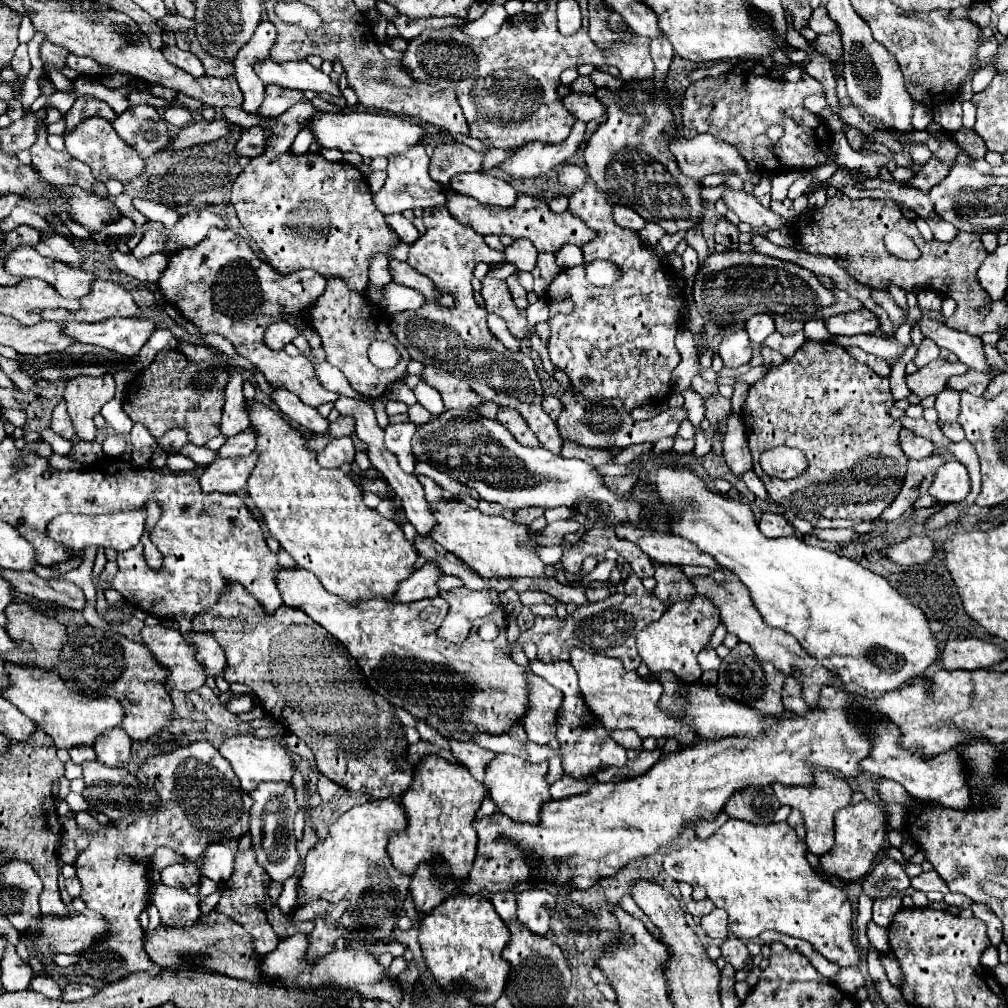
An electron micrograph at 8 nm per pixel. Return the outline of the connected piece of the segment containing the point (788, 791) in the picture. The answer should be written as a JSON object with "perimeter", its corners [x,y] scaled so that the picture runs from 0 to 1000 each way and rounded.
{"perimeter":[[[814,762],[808,765],[808,776],[805,780],[775,780],[775,778],[767,778],[769,790],[775,798],[785,800],[785,802],[793,802],[797,808],[797,815],[799,815],[799,837],[801,841],[814,849],[818,845],[822,845],[822,841],[826,839],[826,808],[840,800],[844,796],[844,788],[846,784],[842,782],[842,778],[828,770],[826,766],[816,766]]]}

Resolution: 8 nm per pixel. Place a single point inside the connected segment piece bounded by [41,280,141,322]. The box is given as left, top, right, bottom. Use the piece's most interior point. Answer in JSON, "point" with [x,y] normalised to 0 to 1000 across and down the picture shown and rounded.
{"point":[105,298]}

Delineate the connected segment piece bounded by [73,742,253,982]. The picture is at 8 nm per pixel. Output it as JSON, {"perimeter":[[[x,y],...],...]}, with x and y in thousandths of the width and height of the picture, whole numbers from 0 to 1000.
{"perimeter":[[[191,736],[172,746],[148,750],[134,770],[158,786],[160,804],[156,808],[132,808],[108,817],[100,817],[88,810],[88,806],[74,808],[78,821],[92,825],[88,841],[82,843],[72,857],[80,875],[80,893],[86,901],[100,905],[108,915],[108,929],[88,940],[74,960],[76,966],[88,966],[104,974],[116,974],[138,962],[148,966],[158,966],[160,962],[142,944],[142,925],[138,919],[138,907],[150,895],[148,867],[152,845],[164,839],[184,851],[192,851],[207,835],[223,835],[247,825],[247,802],[251,794],[235,778],[229,758],[207,736]]]}

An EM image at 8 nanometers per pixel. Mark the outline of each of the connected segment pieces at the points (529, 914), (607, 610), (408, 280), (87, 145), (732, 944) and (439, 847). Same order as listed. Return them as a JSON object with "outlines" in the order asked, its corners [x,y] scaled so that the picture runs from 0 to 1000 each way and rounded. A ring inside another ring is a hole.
{"outlines":[[[[523,881],[513,887],[513,911],[531,927],[541,929],[547,923],[547,909],[553,907],[553,889],[543,883]]],[[[626,569],[620,577],[620,587],[610,587],[602,595],[572,603],[570,611],[563,611],[561,619],[557,619],[555,613],[533,611],[529,623],[523,625],[523,631],[515,631],[515,637],[529,637],[533,641],[533,653],[537,657],[564,655],[564,643],[572,641],[582,647],[586,645],[596,651],[614,653],[618,655],[620,665],[632,665],[632,661],[636,659],[636,651],[632,649],[632,639],[630,639],[632,625],[654,615],[658,607],[660,601],[648,591],[648,587],[642,587],[638,583],[634,571]],[[545,627],[549,627],[551,631],[545,631]]],[[[388,258],[388,260],[386,260],[386,272],[390,274],[392,280],[416,288],[418,292],[422,292],[422,296],[430,296],[430,294],[432,294],[432,290],[430,290],[430,288],[432,288],[432,286],[430,286],[430,280],[428,280],[426,276],[422,276],[420,272],[416,272],[414,268],[410,268],[404,260]]],[[[108,119],[106,123],[96,123],[96,139],[92,139],[94,131],[90,125],[76,125],[72,131],[66,131],[63,137],[64,137],[66,151],[74,159],[84,161],[92,169],[92,175],[96,179],[114,177],[118,181],[128,181],[142,171],[142,165],[144,165],[142,159],[136,155],[136,151],[132,151],[132,147],[128,147],[128,143],[124,143],[124,139],[116,135],[116,131],[112,131],[112,125],[108,123]]],[[[721,931],[715,937],[715,946],[717,946],[719,954],[723,954],[729,962],[735,962],[739,958],[739,952],[743,950],[739,935],[733,931]]],[[[432,748],[420,750],[412,762],[414,766],[410,768],[410,778],[406,780],[406,786],[398,790],[406,817],[400,825],[388,827],[384,839],[390,859],[398,865],[410,867],[418,853],[430,853],[430,849],[438,849],[441,857],[436,859],[434,865],[459,871],[467,863],[473,845],[473,825],[469,823],[467,815],[477,800],[477,794],[483,790],[481,778],[471,774],[459,758],[443,756]]]]}

